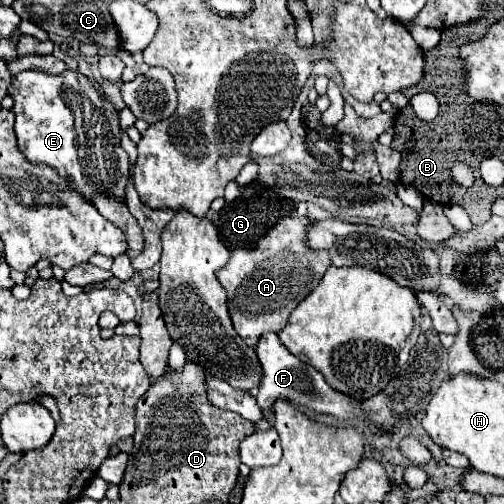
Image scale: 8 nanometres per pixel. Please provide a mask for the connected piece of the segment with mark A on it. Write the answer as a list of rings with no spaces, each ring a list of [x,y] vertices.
[[[283,217],[257,241],[255,247],[233,249],[229,263],[217,271],[217,279],[227,291],[233,327],[251,349],[257,347],[263,333],[277,333],[287,325],[291,311],[321,283],[327,267],[331,265],[329,251],[307,247],[309,223],[313,223],[309,217]]]

